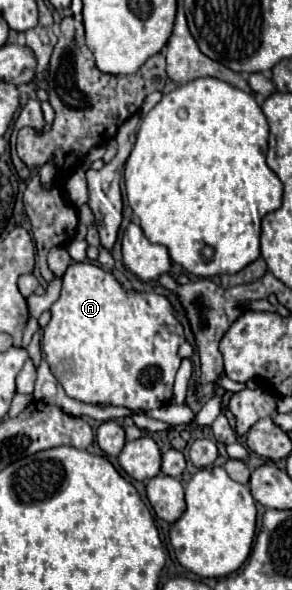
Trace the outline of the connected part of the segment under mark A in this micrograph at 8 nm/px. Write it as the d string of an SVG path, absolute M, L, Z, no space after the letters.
M71 262L63 274L59 300L51 306L51 320L43 330L43 356L69 398L97 406L127 406L131 410L153 410L169 404L175 374L181 366L177 354L183 342L183 328L173 316L165 296L156 293L126 291L111 272L95 264Z

